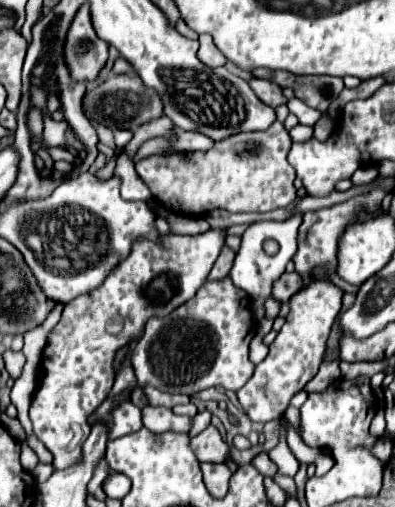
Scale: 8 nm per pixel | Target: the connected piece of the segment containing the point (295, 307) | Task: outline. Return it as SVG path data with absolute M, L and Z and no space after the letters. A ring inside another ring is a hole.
M312 281L310 287L298 291L288 303L290 313L286 317L284 327L278 337L270 345L268 357L256 365L254 375L246 381L246 385L236 393L242 403L244 413L256 423L268 423L272 419L282 419L286 407L294 393L304 389L304 385L316 375L330 335L330 327L334 317L342 307L344 291L330 281Z

